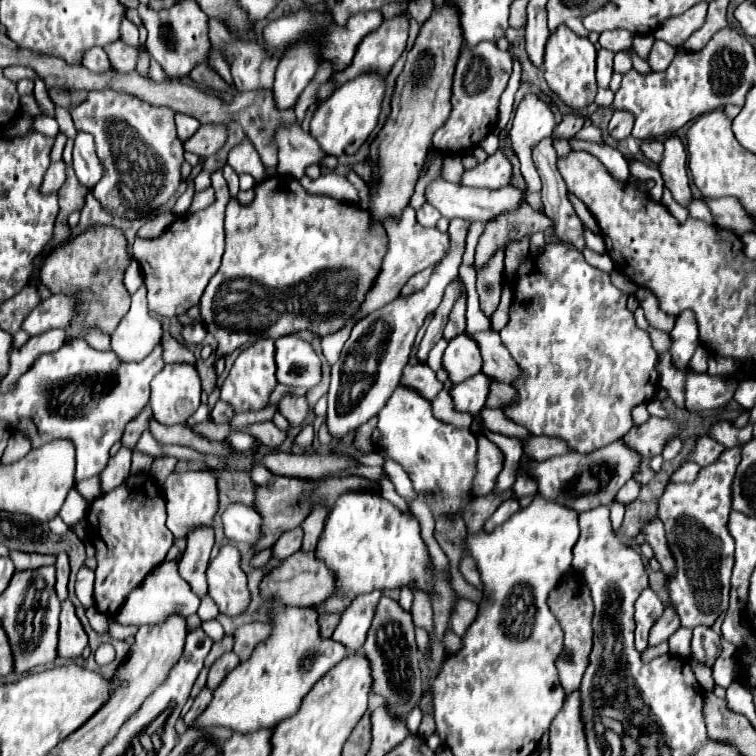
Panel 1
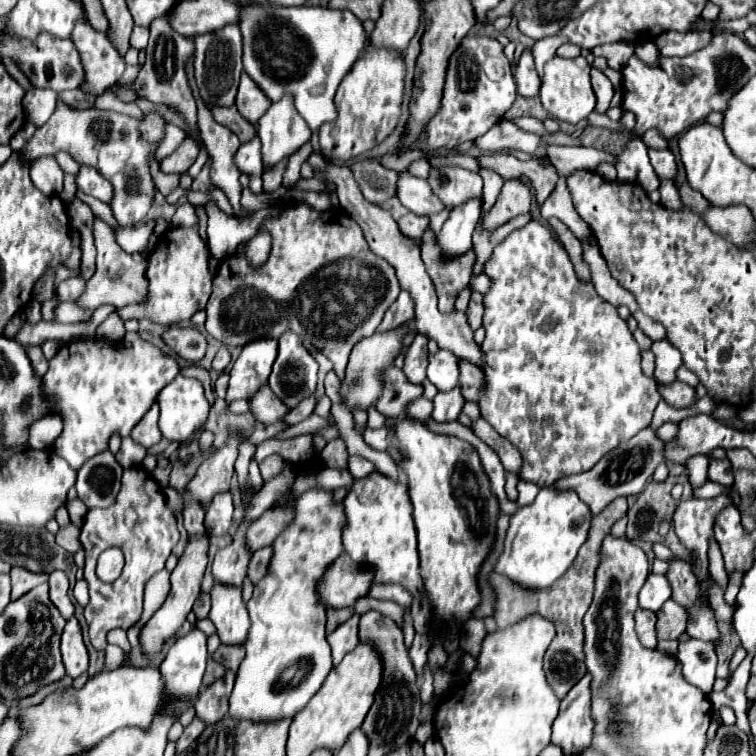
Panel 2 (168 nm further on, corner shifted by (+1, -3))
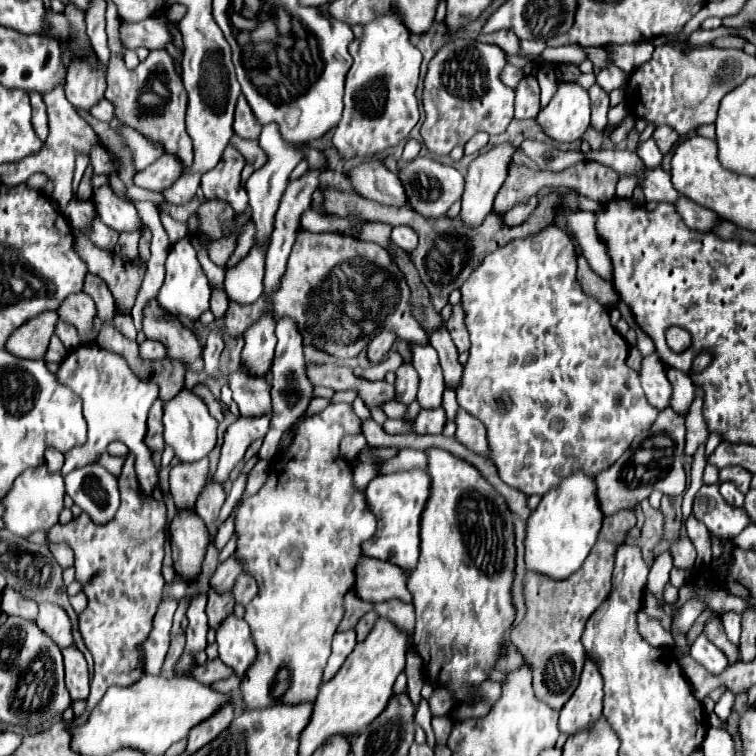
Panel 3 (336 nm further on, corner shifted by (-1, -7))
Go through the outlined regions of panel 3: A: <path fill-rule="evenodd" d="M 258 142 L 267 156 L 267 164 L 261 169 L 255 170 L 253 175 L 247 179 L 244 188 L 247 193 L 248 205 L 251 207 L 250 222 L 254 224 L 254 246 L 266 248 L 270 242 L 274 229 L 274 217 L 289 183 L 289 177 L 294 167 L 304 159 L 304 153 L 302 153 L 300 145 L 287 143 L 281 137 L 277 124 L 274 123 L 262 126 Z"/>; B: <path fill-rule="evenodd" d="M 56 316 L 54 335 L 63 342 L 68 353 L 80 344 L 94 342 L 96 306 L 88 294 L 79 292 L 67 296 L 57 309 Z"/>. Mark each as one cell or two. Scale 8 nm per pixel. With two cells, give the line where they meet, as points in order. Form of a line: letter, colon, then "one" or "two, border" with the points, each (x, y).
A: one
B: two, border (57, 319), (60, 318), (76, 330), (80, 343)

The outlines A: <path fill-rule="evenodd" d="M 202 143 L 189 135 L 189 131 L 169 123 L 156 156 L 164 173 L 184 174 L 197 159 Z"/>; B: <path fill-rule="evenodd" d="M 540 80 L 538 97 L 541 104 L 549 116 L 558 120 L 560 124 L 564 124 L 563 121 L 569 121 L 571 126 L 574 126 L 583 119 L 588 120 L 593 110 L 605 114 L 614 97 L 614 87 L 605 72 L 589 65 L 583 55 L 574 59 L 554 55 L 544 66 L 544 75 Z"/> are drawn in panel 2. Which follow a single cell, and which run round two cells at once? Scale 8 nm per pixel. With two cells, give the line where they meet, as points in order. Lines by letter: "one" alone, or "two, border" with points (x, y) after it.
A: two, border (188, 134), (172, 152), (159, 161)
B: two, border (591, 65), (589, 79), (596, 98), (594, 109)

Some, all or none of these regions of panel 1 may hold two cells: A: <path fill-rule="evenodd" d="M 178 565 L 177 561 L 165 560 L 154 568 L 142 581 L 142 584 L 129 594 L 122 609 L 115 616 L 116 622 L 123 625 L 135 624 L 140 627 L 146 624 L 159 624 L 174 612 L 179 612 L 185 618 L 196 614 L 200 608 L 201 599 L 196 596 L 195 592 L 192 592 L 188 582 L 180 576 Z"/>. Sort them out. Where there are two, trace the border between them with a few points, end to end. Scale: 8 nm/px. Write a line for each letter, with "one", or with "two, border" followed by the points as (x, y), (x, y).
A: one

